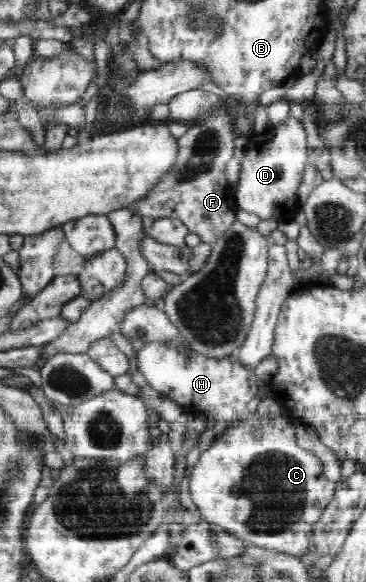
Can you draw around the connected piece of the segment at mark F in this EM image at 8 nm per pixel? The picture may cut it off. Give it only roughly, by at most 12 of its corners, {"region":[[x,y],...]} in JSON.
{"region":[[222,107],[188,124],[179,154],[129,209],[180,220],[214,245],[236,221]]}

